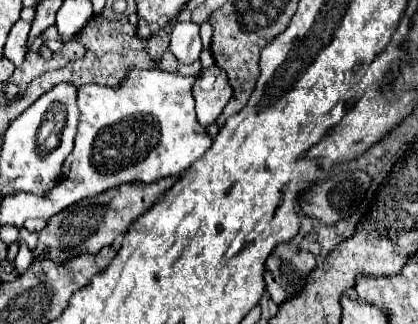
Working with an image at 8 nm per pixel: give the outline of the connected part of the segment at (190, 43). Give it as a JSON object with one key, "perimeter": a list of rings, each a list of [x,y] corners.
{"perimeter":[[[192,21],[176,23],[172,35],[170,35],[170,51],[176,55],[180,63],[194,63],[200,57],[202,41],[200,41],[200,25]]]}

